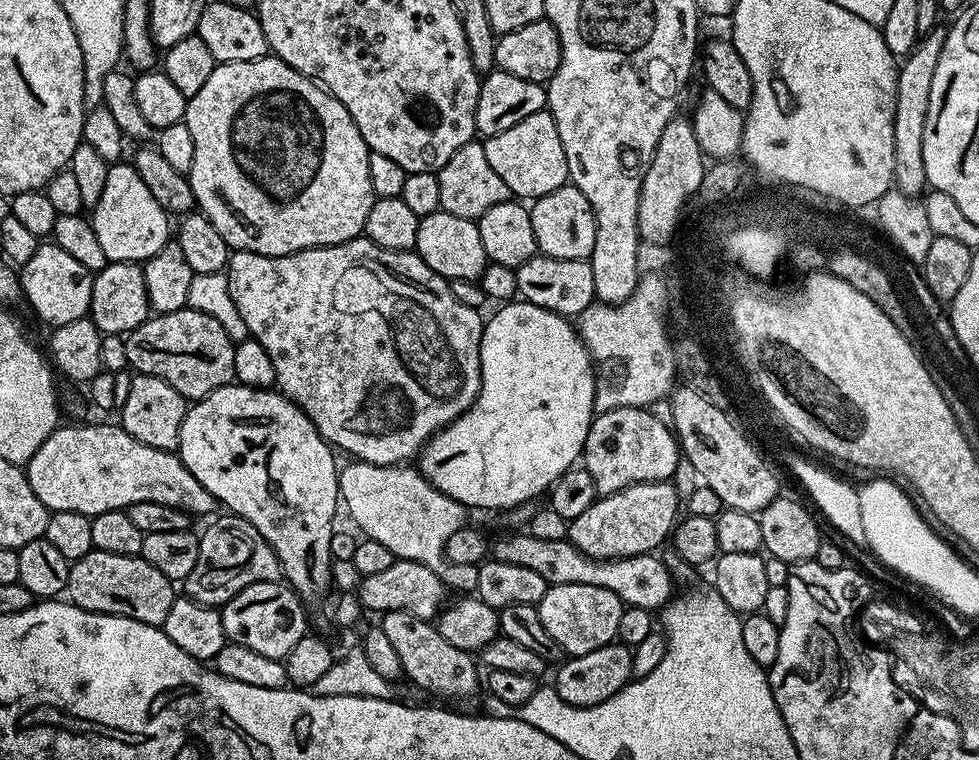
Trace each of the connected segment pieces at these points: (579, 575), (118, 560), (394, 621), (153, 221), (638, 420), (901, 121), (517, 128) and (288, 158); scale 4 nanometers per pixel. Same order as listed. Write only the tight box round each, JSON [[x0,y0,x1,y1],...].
[[491,534,674,610],[66,550,178,626],[382,611,482,700],[90,162,170,262],[582,407,682,497],[892,26,945,198],[483,110,569,202],[183,54,374,256]]

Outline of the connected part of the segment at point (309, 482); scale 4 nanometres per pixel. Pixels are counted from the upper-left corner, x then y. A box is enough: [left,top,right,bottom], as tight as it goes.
[178,382,341,602]

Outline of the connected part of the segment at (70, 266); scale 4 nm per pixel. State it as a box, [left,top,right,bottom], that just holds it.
[18,242,94,326]

